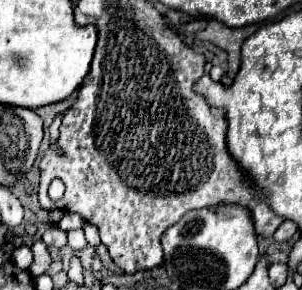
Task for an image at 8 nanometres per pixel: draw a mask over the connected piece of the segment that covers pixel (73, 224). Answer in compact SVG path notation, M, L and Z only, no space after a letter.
M65 212L65 216L63 216L63 220L61 220L61 230L65 230L65 232L69 232L69 230L79 230L79 228L83 228L83 224L85 224L85 220L81 218L81 216L77 216L77 214L71 214L71 212Z

